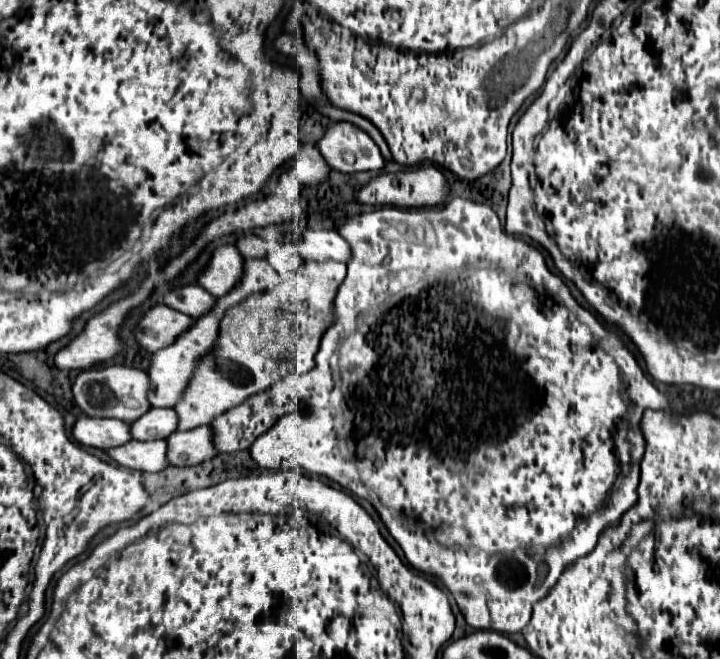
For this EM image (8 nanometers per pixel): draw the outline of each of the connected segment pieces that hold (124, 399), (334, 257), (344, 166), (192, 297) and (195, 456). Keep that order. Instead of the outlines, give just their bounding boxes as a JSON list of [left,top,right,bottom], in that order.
[[73,365,151,423],[299,229,351,263],[319,123,385,173],[165,285,215,317],[167,427,219,465]]

